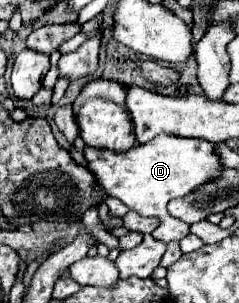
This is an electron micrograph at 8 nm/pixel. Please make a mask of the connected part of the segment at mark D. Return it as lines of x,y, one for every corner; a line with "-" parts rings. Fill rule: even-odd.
157,136
151,142
137,144
121,154
85,146
85,158
107,196
119,198
129,210
135,210
141,216
157,216
161,220
173,198
183,198
191,194
193,188
217,180
219,174
223,174
223,162
215,152
215,144
197,138

